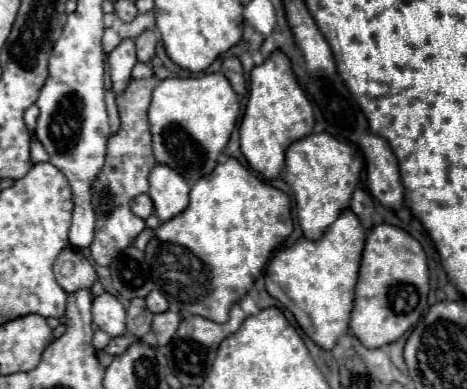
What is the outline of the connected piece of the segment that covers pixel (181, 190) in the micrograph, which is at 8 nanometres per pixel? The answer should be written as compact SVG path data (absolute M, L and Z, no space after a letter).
M155 165L149 177L149 197L153 199L155 213L161 221L169 221L183 213L187 207L187 193L189 185L175 173L173 169L167 169L167 165Z

